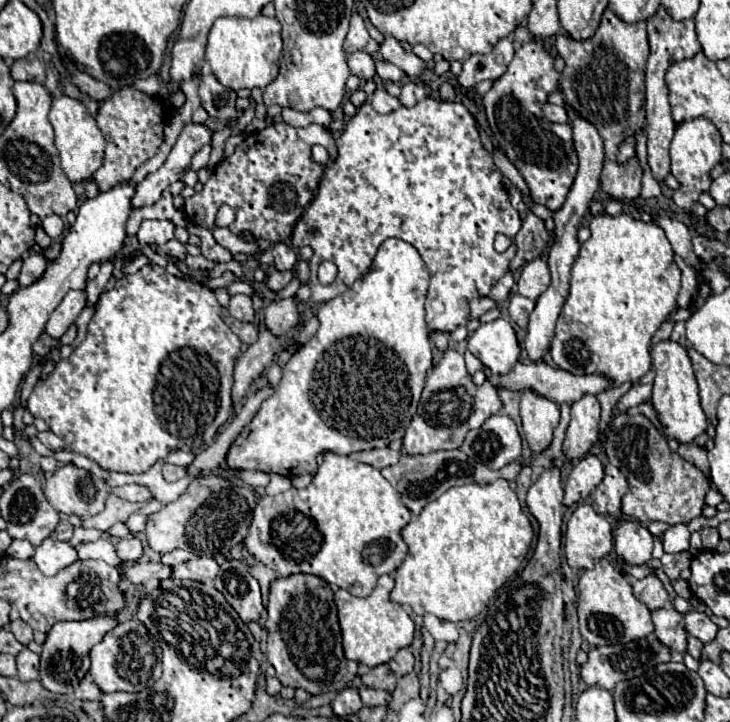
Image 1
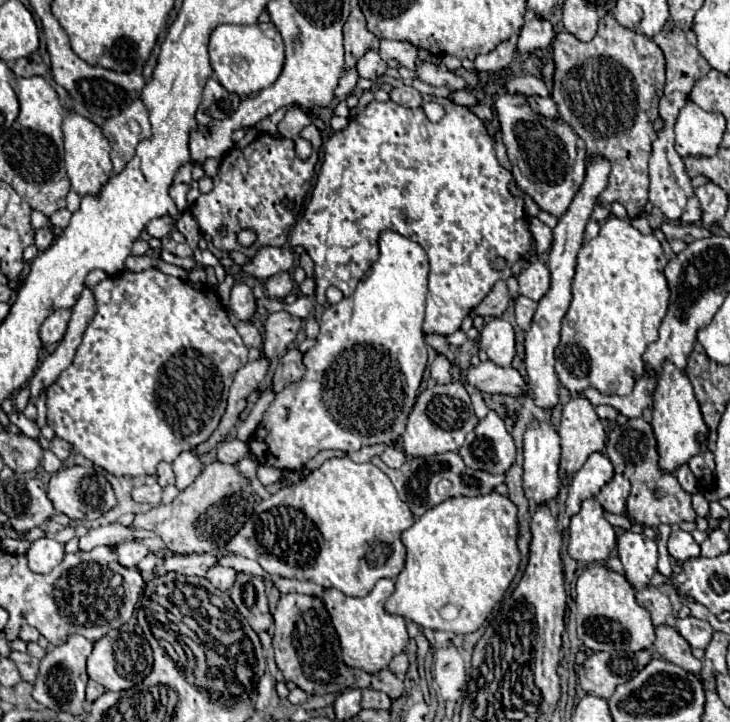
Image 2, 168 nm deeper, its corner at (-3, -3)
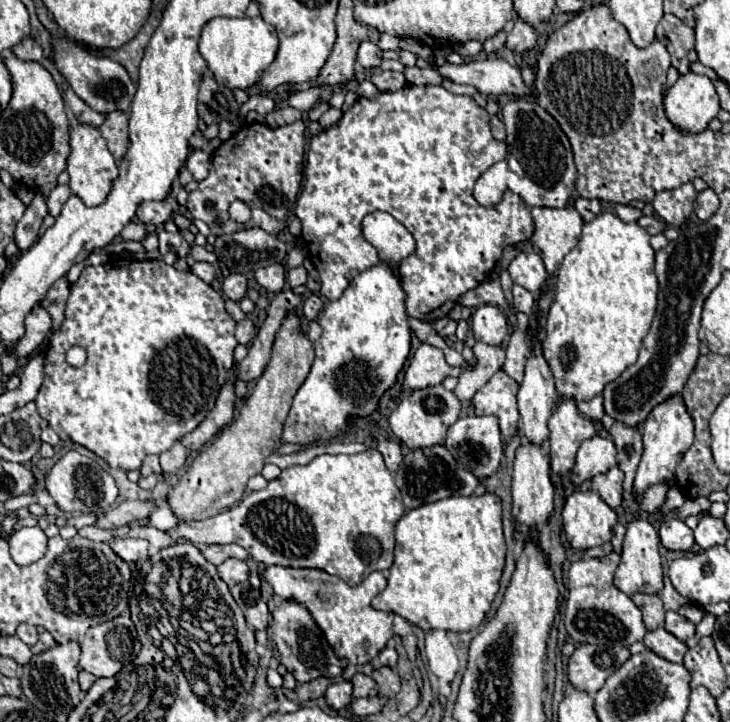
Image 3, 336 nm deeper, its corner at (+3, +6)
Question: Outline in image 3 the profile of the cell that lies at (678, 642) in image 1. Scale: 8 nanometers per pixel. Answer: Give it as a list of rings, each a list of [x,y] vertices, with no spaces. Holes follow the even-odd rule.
[[[664,627],[656,629],[656,631],[648,631],[644,637],[644,645],[648,649],[652,649],[656,655],[672,661],[672,663],[682,663],[688,647],[676,639],[670,631],[666,631]]]

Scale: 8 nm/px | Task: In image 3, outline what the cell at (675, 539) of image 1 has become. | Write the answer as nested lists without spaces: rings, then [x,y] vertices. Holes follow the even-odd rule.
[[[680,519],[664,521],[660,525],[660,539],[662,545],[670,551],[690,551],[694,547],[692,529],[688,529],[686,523]]]

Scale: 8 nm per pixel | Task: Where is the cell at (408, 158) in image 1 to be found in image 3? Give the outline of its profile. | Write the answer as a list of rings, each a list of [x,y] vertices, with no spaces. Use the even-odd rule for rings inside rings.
[[[406,85],[404,89],[400,91],[394,91],[394,93],[380,93],[376,99],[364,99],[360,97],[356,101],[354,107],[350,107],[342,119],[328,127],[328,129],[322,129],[318,135],[312,137],[310,141],[310,151],[308,151],[308,159],[306,159],[306,169],[304,169],[304,175],[306,175],[306,183],[304,183],[304,189],[296,201],[296,217],[302,221],[302,239],[304,243],[308,245],[308,253],[310,253],[310,261],[314,265],[314,269],[318,271],[320,275],[320,295],[328,301],[334,301],[342,295],[342,291],[350,285],[352,277],[372,265],[380,262],[378,252],[376,249],[364,239],[362,235],[362,219],[372,213],[372,211],[386,211],[390,215],[394,215],[396,221],[400,221],[416,239],[416,253],[412,255],[412,259],[406,259],[398,265],[398,273],[400,273],[400,279],[402,279],[402,285],[404,285],[404,291],[406,291],[406,309],[408,309],[408,315],[414,317],[414,319],[420,319],[420,321],[436,321],[440,317],[446,317],[452,307],[458,303],[458,299],[478,287],[482,281],[488,279],[488,275],[492,273],[492,269],[496,267],[502,251],[506,245],[512,243],[518,243],[518,241],[528,241],[532,237],[532,217],[530,217],[530,207],[520,199],[520,196],[507,190],[501,202],[494,206],[483,207],[480,203],[476,203],[472,191],[474,191],[474,185],[478,181],[478,177],[482,173],[486,173],[494,163],[498,161],[504,161],[506,159],[506,143],[502,141],[496,141],[490,133],[490,115],[486,113],[486,109],[482,109],[470,95],[454,95],[450,91],[446,91],[442,85],[440,87],[416,87],[416,85]]]

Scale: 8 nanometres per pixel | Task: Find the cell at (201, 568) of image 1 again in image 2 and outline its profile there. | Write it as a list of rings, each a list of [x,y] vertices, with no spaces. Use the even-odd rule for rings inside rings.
[[[214,566],[214,568],[210,568],[208,570],[208,574],[206,574],[206,578],[218,588],[218,590],[222,590],[222,592],[228,592],[230,588],[232,588],[232,584],[234,584],[234,580],[236,580],[236,570],[234,568],[224,568],[224,566]]]

